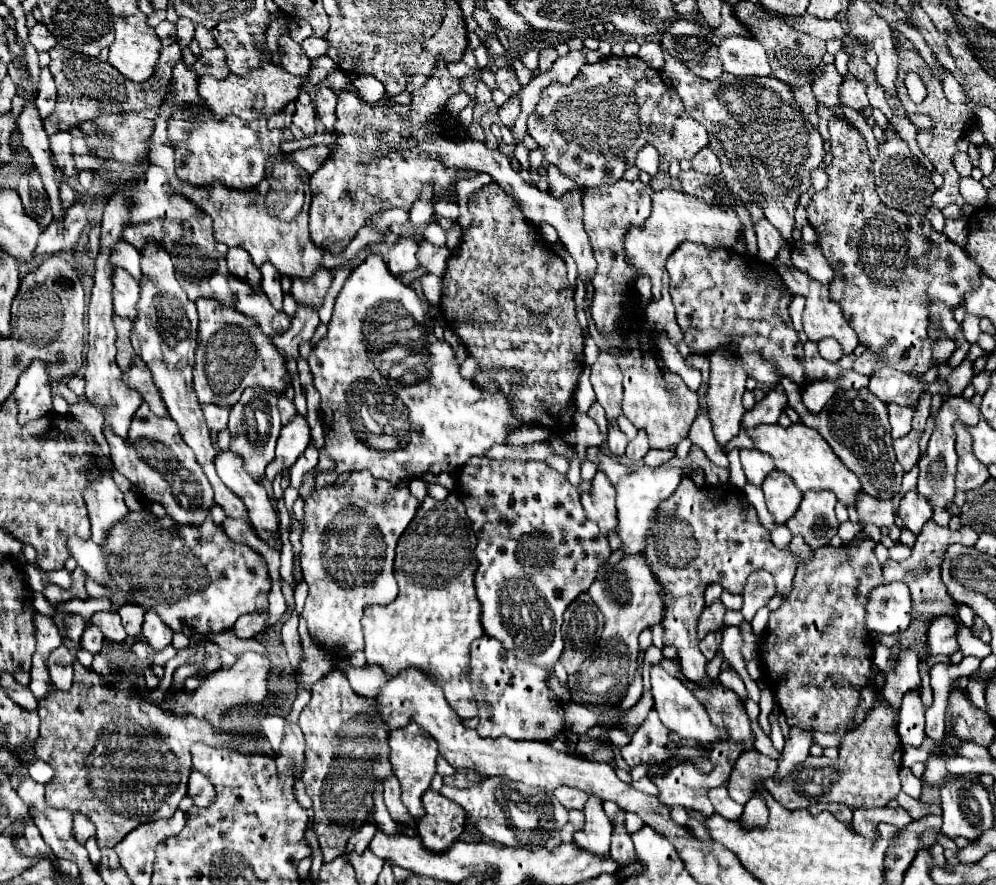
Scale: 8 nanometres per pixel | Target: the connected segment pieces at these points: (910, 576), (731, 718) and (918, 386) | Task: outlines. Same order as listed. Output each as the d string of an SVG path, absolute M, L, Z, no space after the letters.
M932 519L930 523L924 525L922 533L916 537L916 543L912 547L912 555L906 561L894 563L892 559L886 561L886 565L882 567L882 583L904 583L910 589L910 597L914 603L914 619L910 623L910 627L906 631L900 631L900 641L898 645L894 645L890 649L890 667L896 667L898 655L902 651L914 651L918 655L918 659L926 659L926 651L922 651L922 635L926 635L926 623L930 623L930 619L934 619L934 615L958 615L958 605L954 603L954 599L950 599L950 593L946 591L942 579L940 579L940 569L942 569L942 559L946 553L946 547L950 543L960 543L966 547L976 545L978 535L970 529L970 527L960 527L958 531L950 529L950 527L940 527L936 525Z
M718 683L718 687L698 689L694 691L694 695L706 707L710 719L714 719L712 723L728 727L730 741L746 743L746 751L754 749L750 719L746 715L744 701L732 689Z
M884 366L878 373L869 376L868 389L886 404L894 402L903 407L912 407L925 389L925 383Z

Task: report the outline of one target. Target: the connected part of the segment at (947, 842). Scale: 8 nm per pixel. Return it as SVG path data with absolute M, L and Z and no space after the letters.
M938 831L938 835L936 835L936 841L944 847L944 853L946 853L946 859L948 859L948 863L952 863L952 865L956 865L958 861L956 861L956 857L954 857L954 853L958 851L958 847L954 845L954 841L952 839L946 839L940 831Z

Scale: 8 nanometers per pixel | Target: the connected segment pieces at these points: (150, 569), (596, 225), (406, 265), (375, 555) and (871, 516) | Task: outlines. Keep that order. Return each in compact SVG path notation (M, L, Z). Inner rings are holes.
M130 511L130 515L122 519L122 523L114 525L114 531L110 531L110 539L106 539L106 547L102 547L102 551L106 553L108 565L114 565L114 577L104 585L114 591L114 595L110 597L114 611L130 601L142 605L146 611L154 607L154 611L162 615L162 621L172 631L194 635L228 631L240 615L268 609L270 575L266 563L248 545L234 543L226 535L224 527L212 521L212 515L208 515L202 525L194 527L174 523L174 519L170 519L168 515L156 517L150 511Z
M624 179L614 185L584 191L584 229L590 237L594 259L598 261L598 273L594 277L596 291L590 315L606 345L612 347L610 353L616 357L618 367L624 373L624 415L636 429L644 429L648 433L652 449L668 449L668 445L676 445L686 437L690 423L698 415L700 401L698 395L690 391L678 375L672 375L668 369L662 367L664 363L660 361L658 347L650 345L650 339L646 339L642 335L642 329L634 323L634 305L626 305L632 303L632 287L640 275L638 271L634 271L634 267L630 267L630 263L626 263L622 239L626 235L626 227L642 227L642 223L650 217L650 195L652 189L642 181ZM608 333L616 335L606 337Z
M414 239L396 241L394 247L388 253L388 269L394 275L402 275L406 271L414 271L418 267L416 251L418 251L418 243Z
M368 471L350 473L344 483L330 483L320 489L314 489L306 497L304 505L304 531L302 531L302 551L300 567L308 583L308 599L302 611L302 617L308 621L308 631L312 641L324 651L338 651L338 659L360 651L364 647L362 639L362 609L366 605L386 605L392 603L398 595L398 585L394 579L394 549L400 535L406 531L410 521L416 515L420 501L410 493L408 487L398 487L396 483L374 479Z
M860 491L858 499L856 499L856 509L858 509L860 523L872 523L872 525L878 525L878 527L890 527L894 523L892 501L874 499L874 497Z

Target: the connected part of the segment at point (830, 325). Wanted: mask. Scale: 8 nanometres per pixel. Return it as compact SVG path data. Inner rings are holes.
M774 259L774 267L778 269L778 273L782 275L786 287L792 291L792 293L798 293L798 295L804 295L806 297L806 309L804 309L804 333L808 335L810 341L820 341L820 339L826 339L826 337L832 337L836 339L840 345L842 345L842 351L844 355L850 355L856 345L858 345L858 337L854 335L854 329L846 323L846 319L842 317L842 309L838 307L838 303L834 303L830 297L828 297L828 287L810 279L808 275L804 275L802 271L798 271L796 267L792 269L786 269L782 267L782 263L778 259Z

